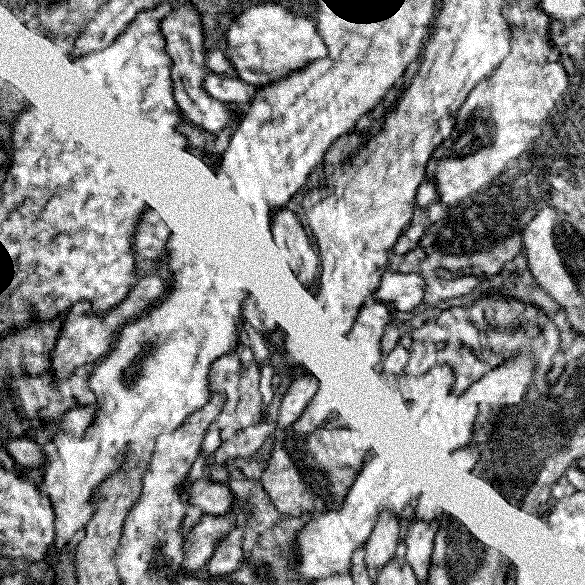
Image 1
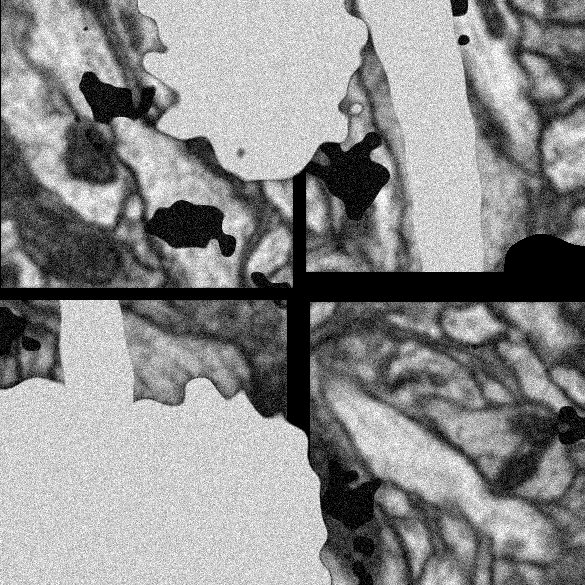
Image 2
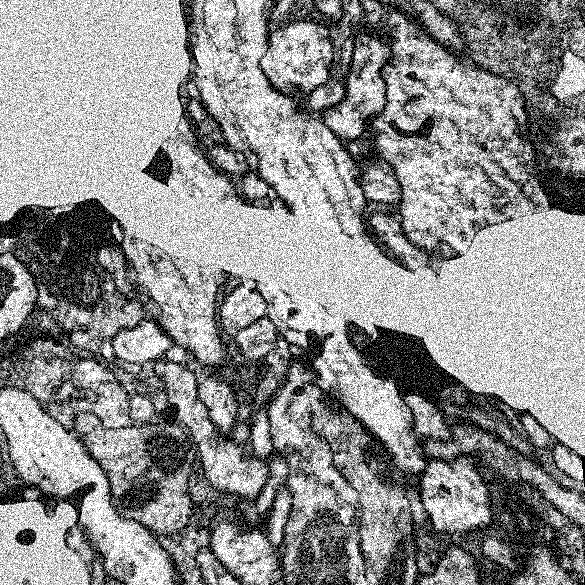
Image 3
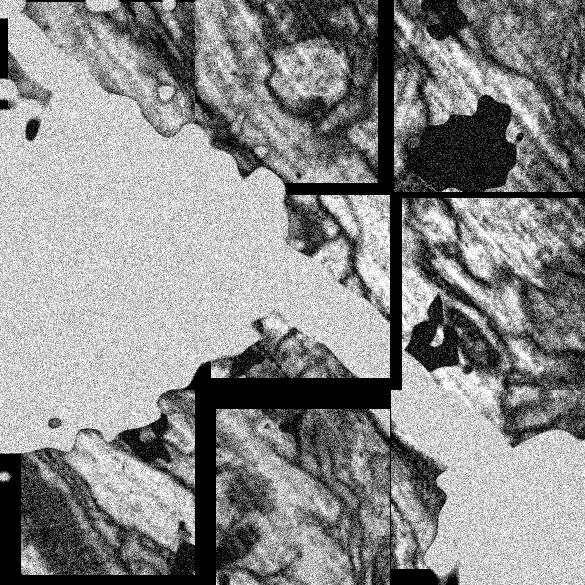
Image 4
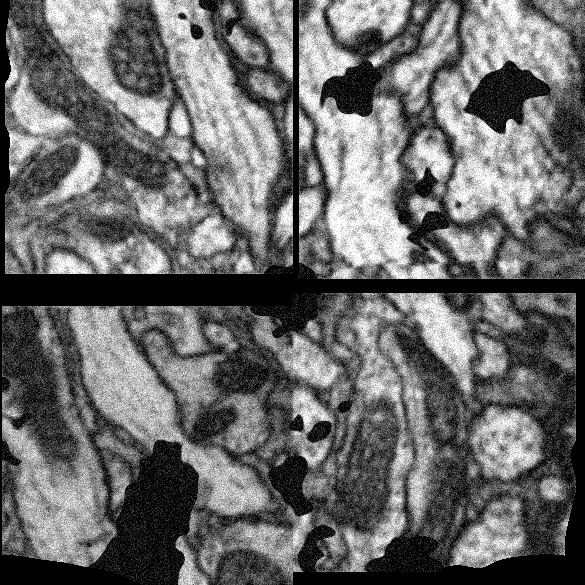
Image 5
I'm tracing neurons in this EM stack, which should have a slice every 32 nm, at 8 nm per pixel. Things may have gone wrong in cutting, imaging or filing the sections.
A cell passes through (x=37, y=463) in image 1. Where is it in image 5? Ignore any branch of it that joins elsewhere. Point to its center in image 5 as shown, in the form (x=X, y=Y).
(x=493, y=358)

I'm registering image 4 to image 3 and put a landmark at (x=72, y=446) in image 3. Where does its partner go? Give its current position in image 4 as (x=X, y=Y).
(x=159, y=477)

